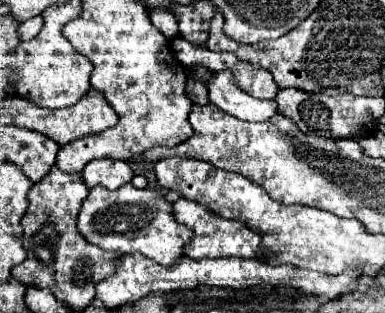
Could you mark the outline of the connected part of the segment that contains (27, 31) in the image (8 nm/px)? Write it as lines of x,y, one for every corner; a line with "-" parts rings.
35,16
35,18
27,20
27,22
21,22
21,26
19,26
19,36
21,36
23,40
31,40
31,38
35,38
35,36
39,34
41,28
43,28
43,18
41,18
41,16

